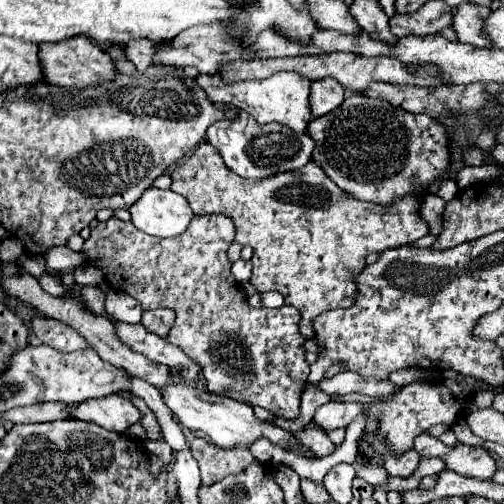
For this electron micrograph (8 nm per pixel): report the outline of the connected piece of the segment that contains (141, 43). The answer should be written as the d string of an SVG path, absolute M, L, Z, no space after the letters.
M132 39L130 43L124 45L124 55L130 63L136 65L138 71L144 71L150 63L152 57L158 51L160 43L168 43L168 41L152 41L152 39Z

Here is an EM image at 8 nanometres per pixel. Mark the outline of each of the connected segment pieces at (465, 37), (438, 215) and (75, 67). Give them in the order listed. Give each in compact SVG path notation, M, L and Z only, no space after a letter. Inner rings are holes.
M472 1L462 3L452 9L452 29L458 35L460 43L488 47L488 39L480 35L480 23L490 15L490 7L476 5Z
M426 193L422 197L420 217L428 223L428 233L430 235L438 235L442 231L442 221L444 221L442 213L444 213L444 207L446 207L446 203L438 195Z
M74 35L58 43L40 43L38 45L38 59L42 67L42 75L48 83L60 87L88 87L96 83L108 83L116 77L114 61L108 53L104 53L98 45L94 45L84 35Z

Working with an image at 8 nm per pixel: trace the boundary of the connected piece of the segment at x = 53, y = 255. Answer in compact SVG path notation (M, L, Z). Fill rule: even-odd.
M52 247L48 253L44 253L44 259L48 271L66 271L84 263L84 259L80 259L80 255L68 247Z

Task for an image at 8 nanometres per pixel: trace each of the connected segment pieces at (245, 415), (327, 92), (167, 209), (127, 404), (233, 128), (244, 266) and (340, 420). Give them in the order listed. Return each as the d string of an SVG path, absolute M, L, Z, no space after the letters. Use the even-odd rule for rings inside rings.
M172 385L172 387L162 387L160 389L162 401L164 405L178 417L182 427L188 427L192 431L204 431L206 435L210 435L214 439L216 445L220 445L222 449L230 449L234 445L252 445L258 437L268 437L272 443L288 449L288 447L298 447L298 441L294 439L292 433L274 427L266 421L260 421L254 417L252 407L238 403L234 399L228 397L220 397L220 395L212 395L208 391L198 391L196 387L188 387L188 385Z
M336 79L312 81L312 91L310 91L312 117L322 117L334 111L342 101L344 101L344 87L340 87Z
M154 187L146 189L128 211L136 229L158 239L182 235L194 217L186 197Z
M110 395L100 399L90 399L84 403L68 405L66 413L70 419L80 419L88 423L96 423L108 431L124 433L130 425L140 421L140 411L132 405L130 399L122 395Z
M242 111L240 117L234 121L214 123L208 129L206 139L220 151L228 169L232 169L236 175L244 179L262 179L282 171L296 171L310 161L314 151L314 141L310 139L308 133L296 133L282 123L260 125L256 123L256 119L244 115Z
M238 259L234 265L232 265L232 273L236 277L238 283L246 283L252 275L252 263L250 261L244 261L244 259Z
M330 401L316 409L312 421L322 431L332 431L338 427L348 427L352 419L362 411L362 403L346 403L346 401Z

